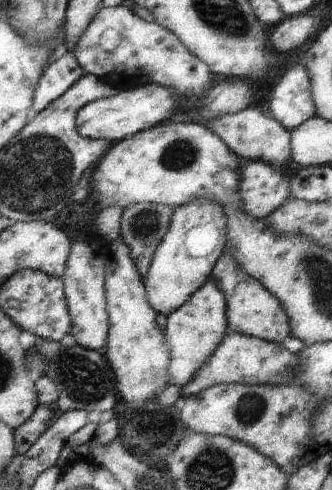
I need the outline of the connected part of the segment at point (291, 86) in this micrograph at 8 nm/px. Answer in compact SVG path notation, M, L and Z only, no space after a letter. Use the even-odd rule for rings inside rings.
M302 65L288 68L276 86L268 110L272 119L277 120L286 130L300 128L306 120L316 115L316 107L310 92L310 77Z

